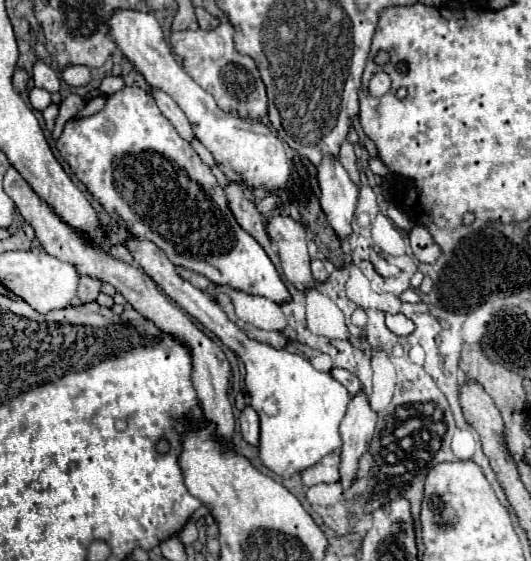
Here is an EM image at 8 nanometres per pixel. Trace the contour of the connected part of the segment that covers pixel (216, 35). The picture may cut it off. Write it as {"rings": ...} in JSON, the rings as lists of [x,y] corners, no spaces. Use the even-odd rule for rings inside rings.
{"rings":[[[222,19],[222,23],[212,31],[172,31],[168,43],[172,45],[172,51],[182,57],[184,71],[216,99],[222,111],[250,119],[260,119],[266,115],[268,99],[264,83],[256,63],[234,49],[234,31],[228,19]]]}

